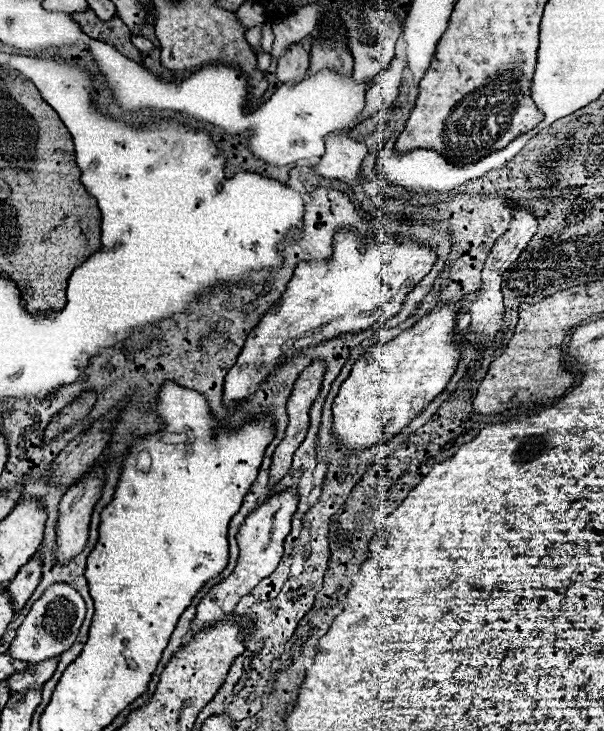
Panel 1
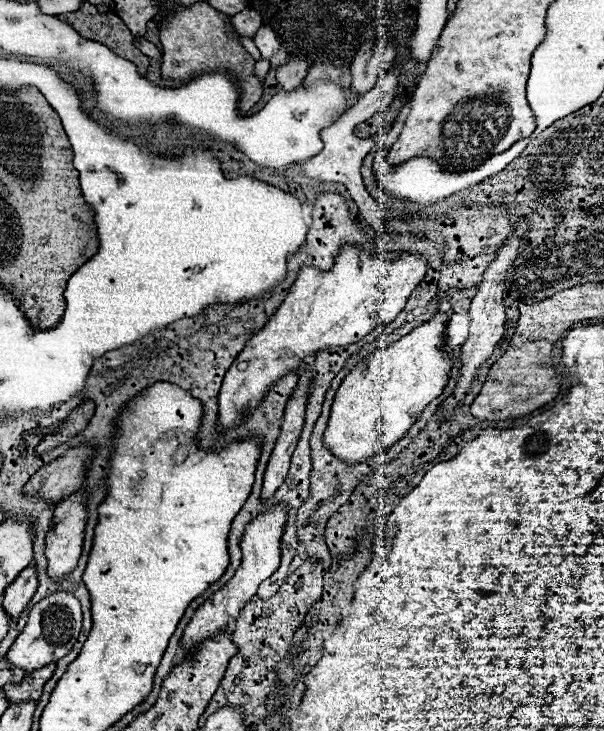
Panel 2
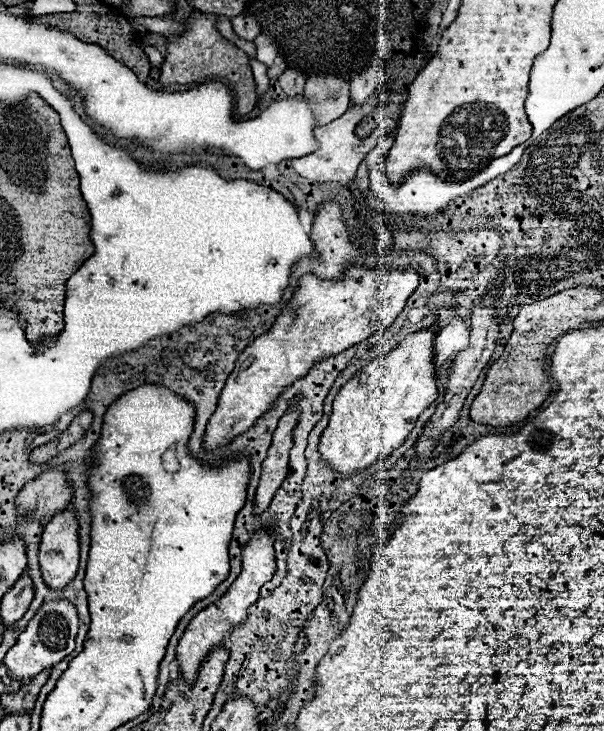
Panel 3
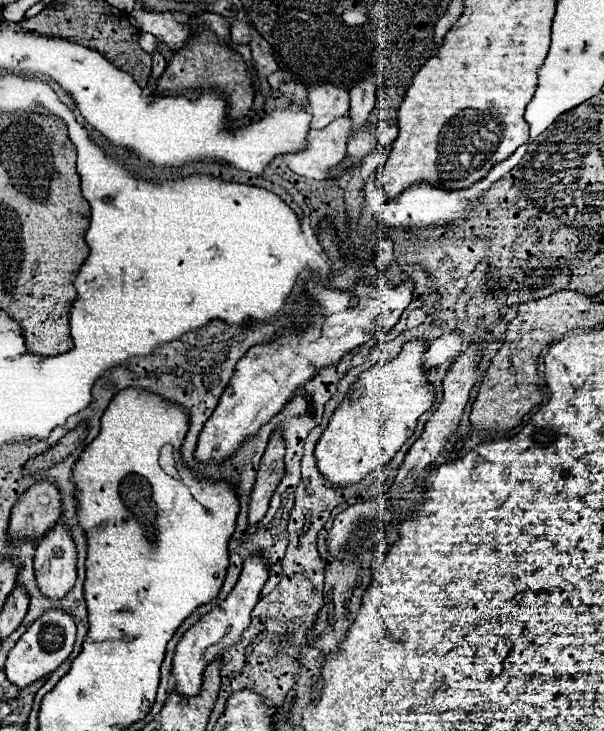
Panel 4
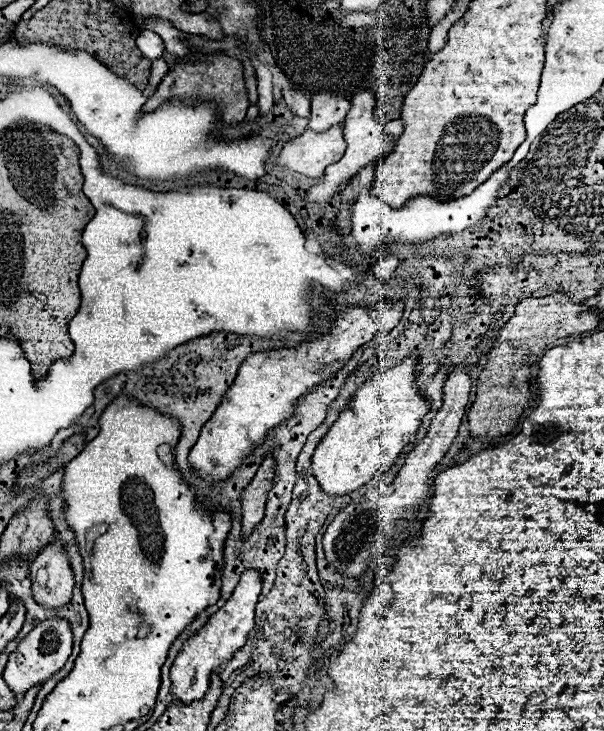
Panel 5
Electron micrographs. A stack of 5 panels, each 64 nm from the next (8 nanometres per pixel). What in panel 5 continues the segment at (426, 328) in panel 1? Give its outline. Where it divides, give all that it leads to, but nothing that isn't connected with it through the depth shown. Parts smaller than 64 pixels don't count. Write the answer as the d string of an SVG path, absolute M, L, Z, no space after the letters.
M412 354L398 366L374 372L338 414L312 456L312 470L326 494L344 496L358 490L376 472L390 470L404 446L414 442L422 416L430 408L428 398L420 394L416 384L416 366L418 356Z

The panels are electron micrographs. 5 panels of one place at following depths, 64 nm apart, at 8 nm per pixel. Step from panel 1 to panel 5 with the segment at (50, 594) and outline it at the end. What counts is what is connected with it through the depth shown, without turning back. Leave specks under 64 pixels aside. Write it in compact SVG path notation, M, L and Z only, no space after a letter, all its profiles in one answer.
M48 618L40 622L20 644L18 648L8 656L6 670L2 672L6 684L14 690L14 694L20 698L26 690L32 686L38 686L52 678L68 660L72 654L72 628L64 618Z

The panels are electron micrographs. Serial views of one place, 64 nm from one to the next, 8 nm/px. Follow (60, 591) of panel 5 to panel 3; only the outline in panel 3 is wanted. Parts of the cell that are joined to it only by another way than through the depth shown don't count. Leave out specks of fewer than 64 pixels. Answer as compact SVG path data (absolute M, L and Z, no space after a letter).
M72 506L50 518L40 542L40 566L44 582L58 590L64 588L78 570L78 520Z

